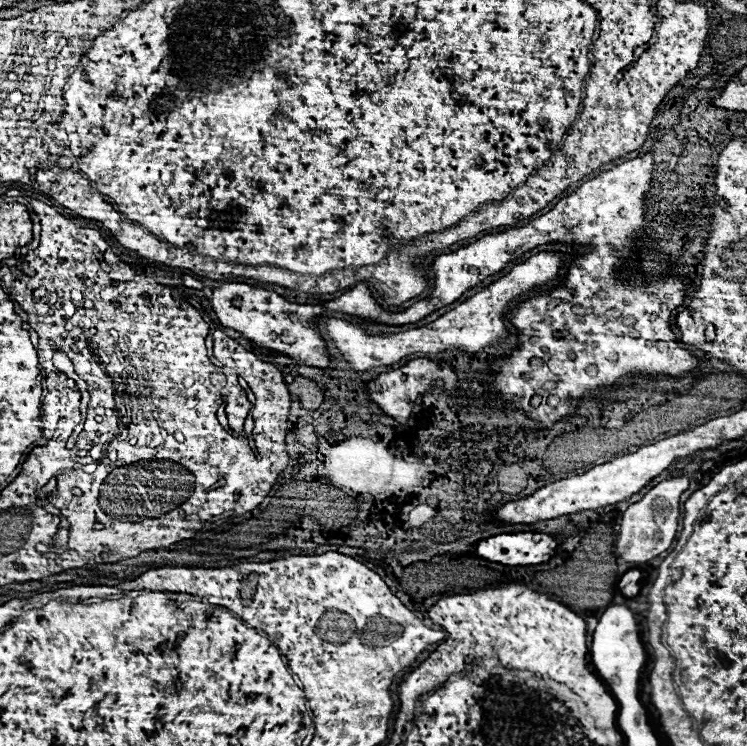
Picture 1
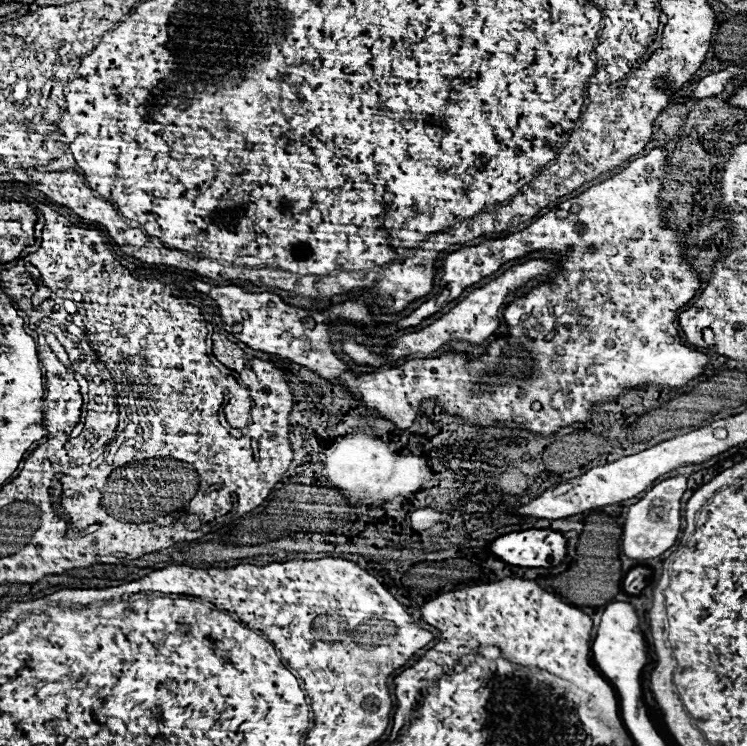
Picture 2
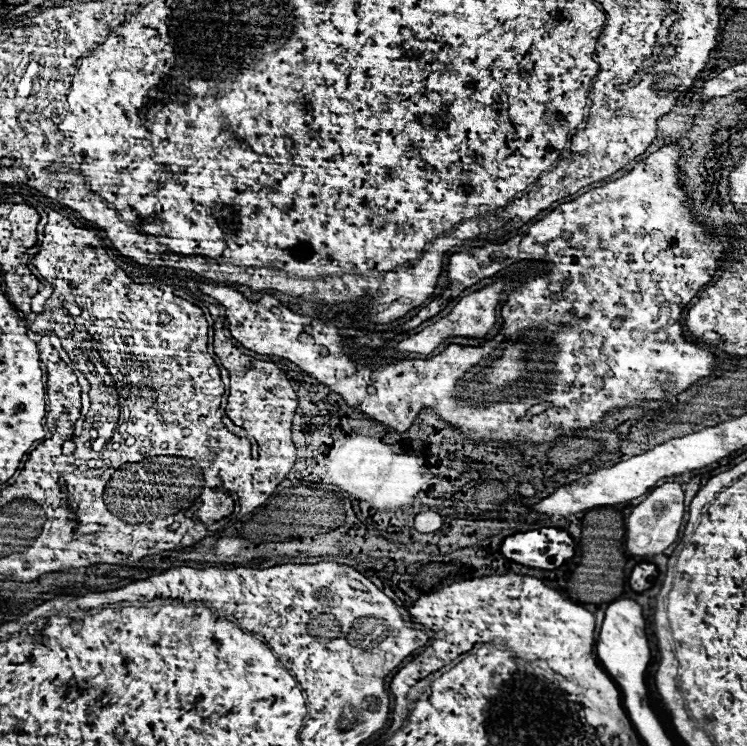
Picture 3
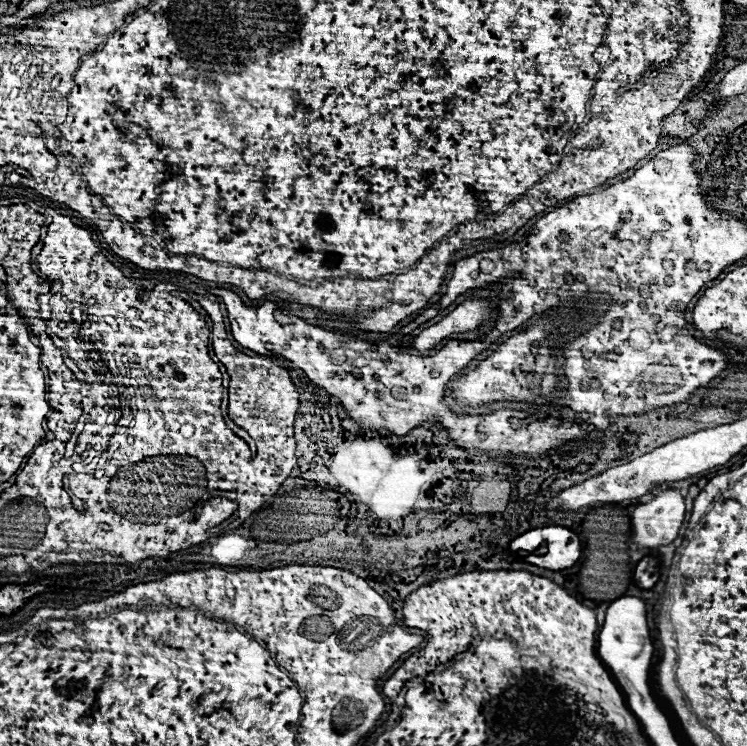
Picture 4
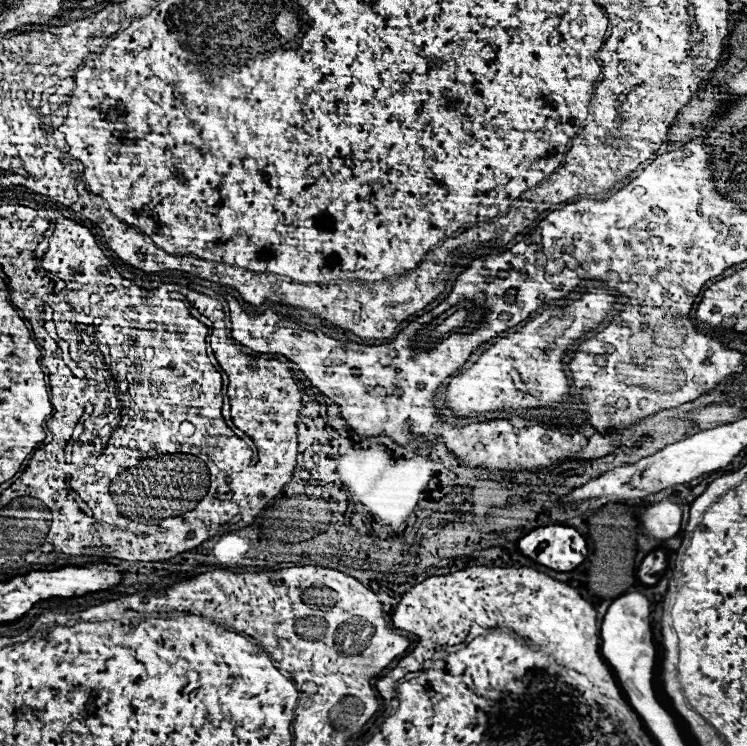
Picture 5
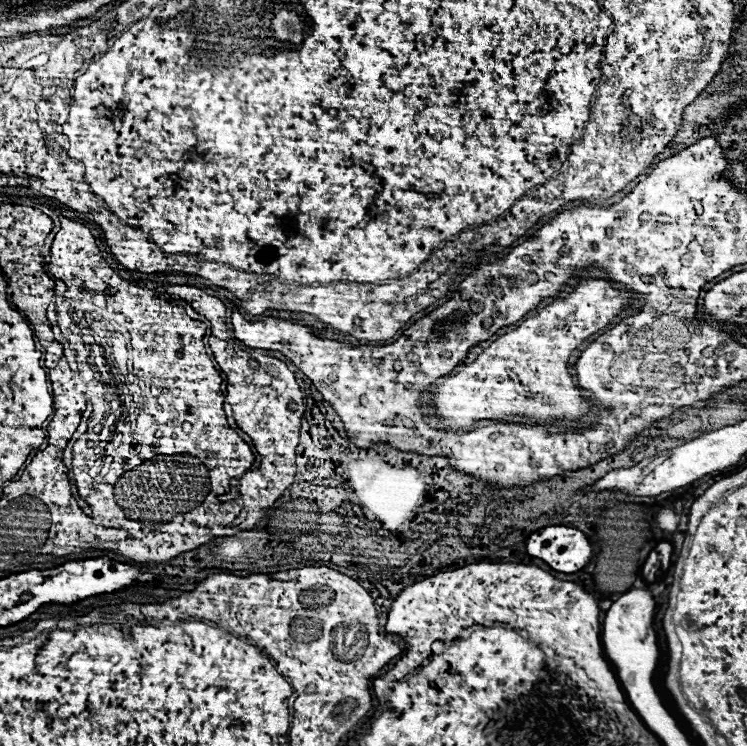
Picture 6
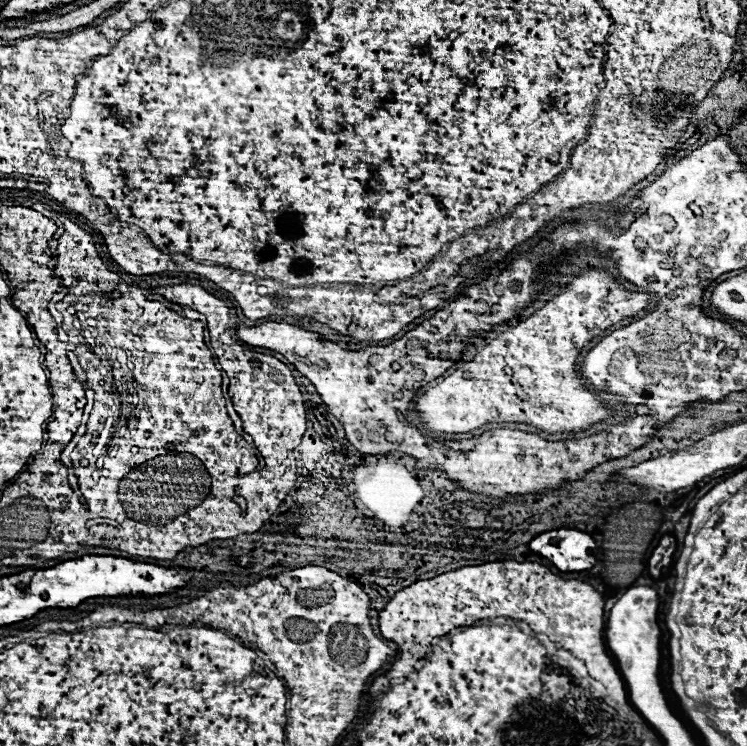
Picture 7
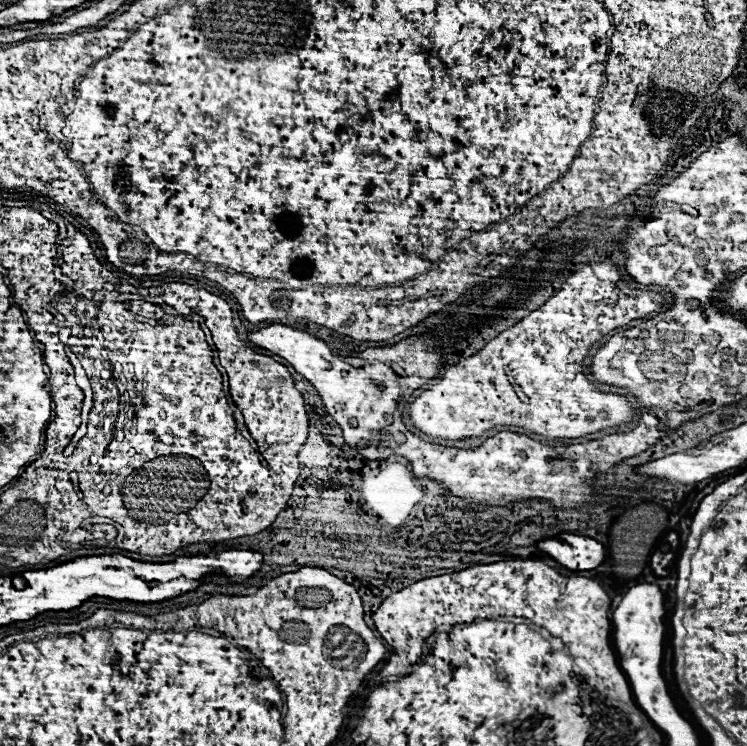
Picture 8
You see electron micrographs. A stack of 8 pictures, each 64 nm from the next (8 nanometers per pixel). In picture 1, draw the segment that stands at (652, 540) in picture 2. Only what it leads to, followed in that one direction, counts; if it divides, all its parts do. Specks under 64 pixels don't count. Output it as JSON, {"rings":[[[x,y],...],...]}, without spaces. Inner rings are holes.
{"rings":[[[668,478],[660,484],[656,484],[640,502],[632,504],[624,514],[616,538],[614,552],[620,560],[632,562],[632,564],[644,564],[656,556],[660,556],[664,550],[670,548],[676,530],[678,530],[678,516],[680,516],[680,494],[688,488],[688,478]]]}

